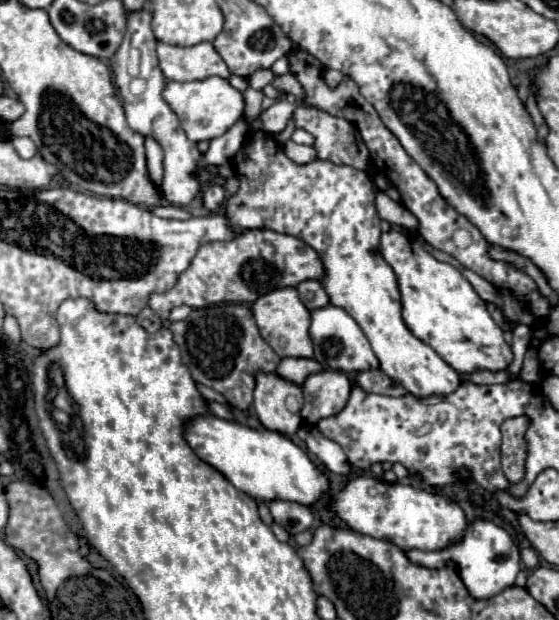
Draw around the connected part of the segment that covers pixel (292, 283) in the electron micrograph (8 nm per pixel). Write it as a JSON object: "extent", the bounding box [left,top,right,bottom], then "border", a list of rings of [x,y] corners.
{"extent":[148,229,322,319],"border":[[[248,229],[238,233],[230,241],[210,241],[200,245],[190,267],[178,277],[176,285],[164,293],[152,293],[148,307],[160,317],[168,319],[168,313],[176,305],[188,305],[192,309],[208,307],[212,303],[252,303],[260,295],[280,289],[296,287],[306,279],[322,279],[322,263],[318,253],[294,239],[270,229]]]}

